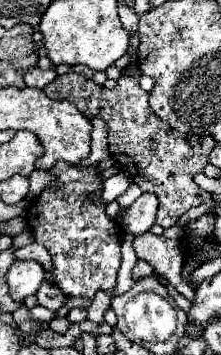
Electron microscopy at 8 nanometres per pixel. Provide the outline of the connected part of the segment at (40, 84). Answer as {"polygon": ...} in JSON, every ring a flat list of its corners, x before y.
{"polygon":[[34,66,34,68,30,68,30,70,26,72,24,82,26,82,26,86,30,86,30,88,44,88,44,86,50,84,54,78,56,78,56,70,54,70,54,68,42,70,42,68]]}

